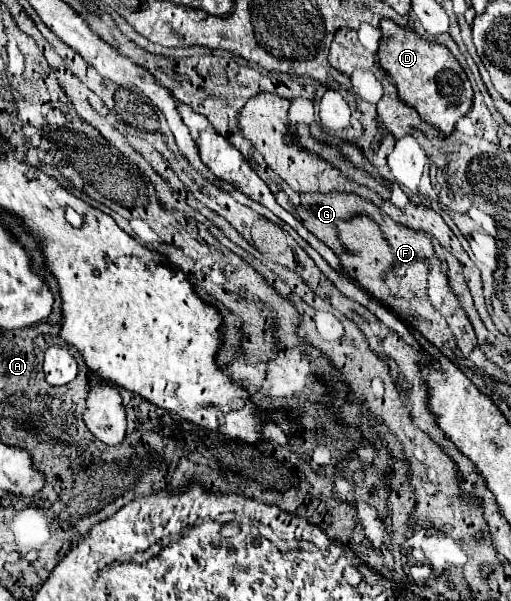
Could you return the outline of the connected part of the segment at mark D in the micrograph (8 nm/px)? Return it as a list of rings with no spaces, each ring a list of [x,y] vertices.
[[[382,19],[380,29],[380,65],[394,77],[400,99],[414,107],[424,121],[438,127],[444,135],[450,135],[456,121],[466,115],[474,101],[474,93],[464,69],[446,45],[426,41],[416,31],[408,31],[396,25],[392,19]]]

